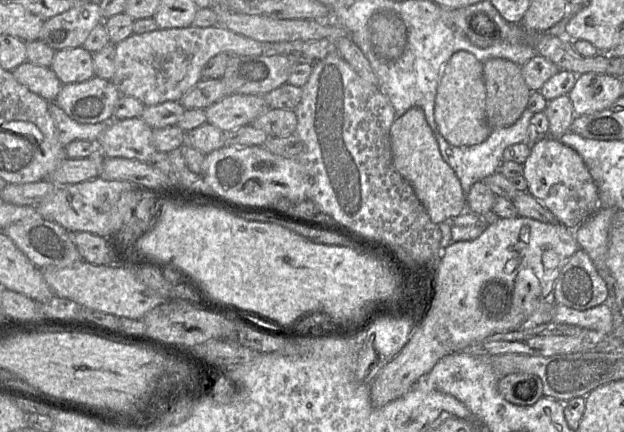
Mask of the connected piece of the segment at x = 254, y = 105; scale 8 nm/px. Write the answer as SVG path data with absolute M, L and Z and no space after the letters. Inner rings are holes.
M229 94L205 109L207 123L223 132L251 124L268 109L263 95Z

